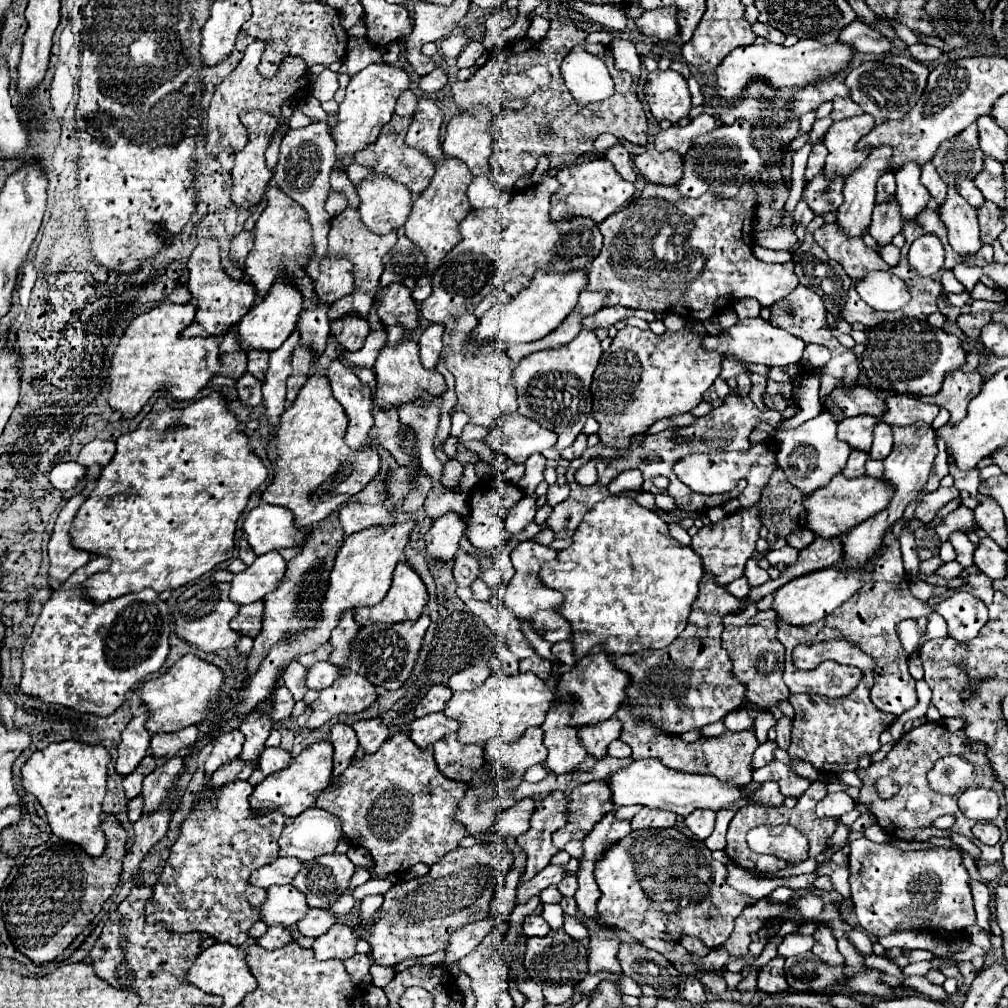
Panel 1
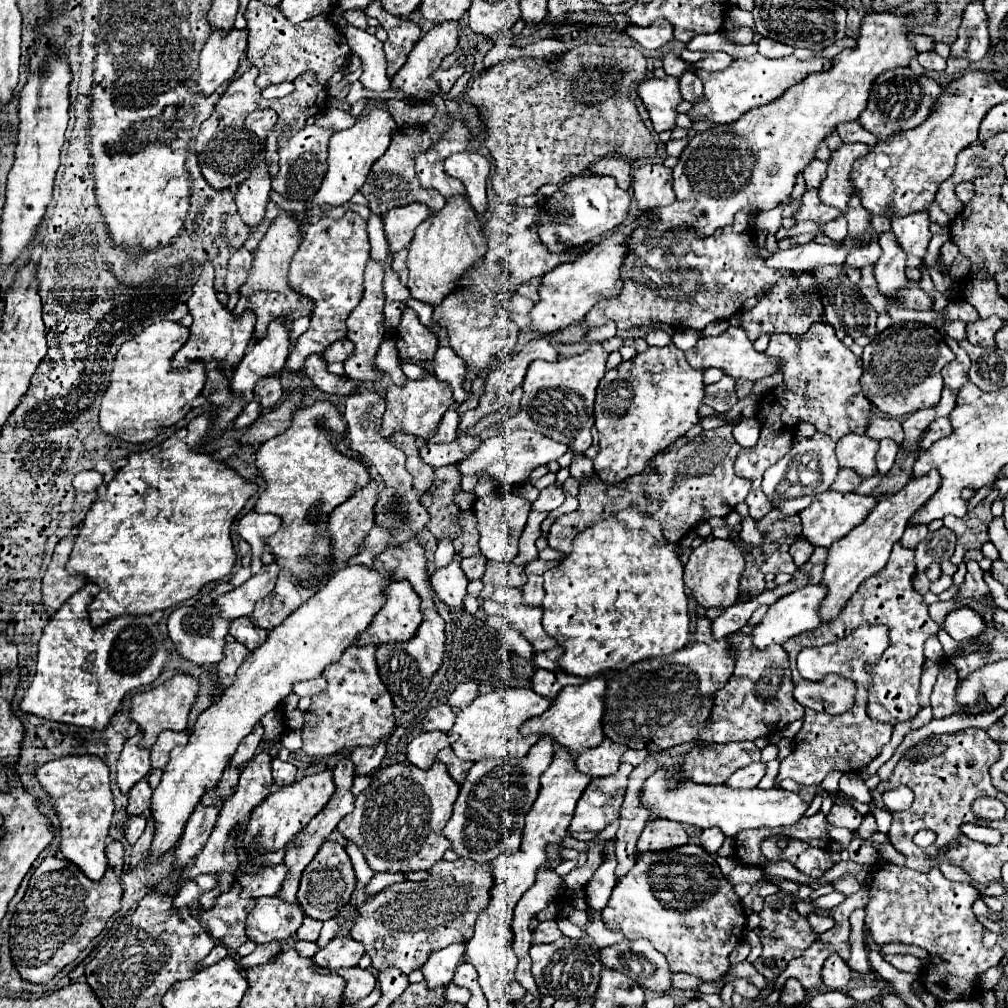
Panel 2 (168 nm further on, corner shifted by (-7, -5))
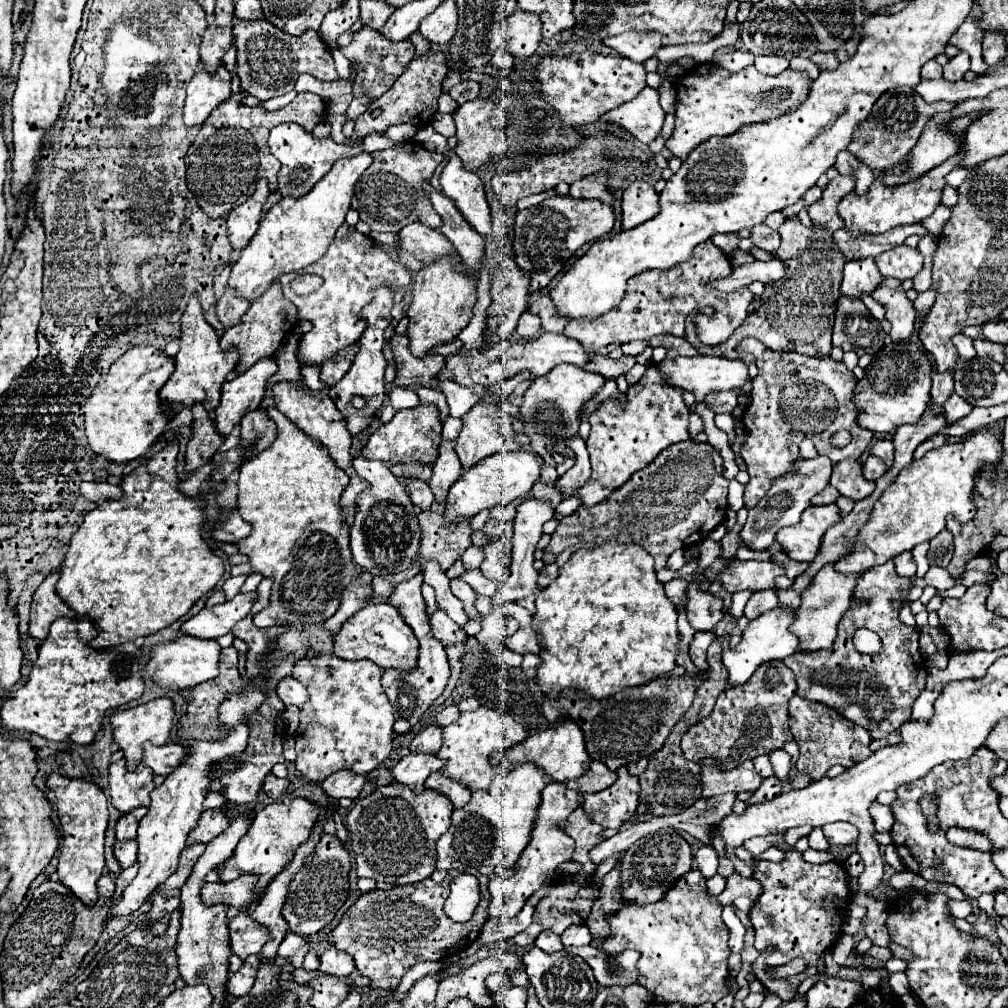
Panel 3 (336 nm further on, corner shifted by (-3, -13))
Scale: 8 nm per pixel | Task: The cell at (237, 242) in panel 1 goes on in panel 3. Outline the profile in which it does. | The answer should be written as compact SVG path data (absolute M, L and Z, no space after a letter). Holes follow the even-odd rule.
M227 288L223 298L217 302L217 318L221 320L221 324L225 328L231 328L241 320L241 316L247 312L247 308L249 308L249 302L241 300L233 290Z

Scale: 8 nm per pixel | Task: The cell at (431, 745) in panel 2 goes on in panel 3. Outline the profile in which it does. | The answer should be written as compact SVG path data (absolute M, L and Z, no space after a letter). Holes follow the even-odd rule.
M409 754L403 756L391 770L391 778L397 784L409 786L415 792L423 792L423 784L429 774L443 768L443 760L431 754Z

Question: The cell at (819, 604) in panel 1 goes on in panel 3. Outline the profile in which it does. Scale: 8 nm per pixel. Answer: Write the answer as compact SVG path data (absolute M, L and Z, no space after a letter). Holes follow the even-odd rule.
M773 608L765 614L761 614L759 618L751 620L749 626L743 630L741 634L741 642L737 644L735 650L727 648L721 654L721 662L727 668L727 680L729 686L739 686L745 684L751 674L763 664L763 662L771 662L771 660L783 660L787 656L791 656L797 650L799 640L789 632L789 624L795 620L795 610L789 608Z

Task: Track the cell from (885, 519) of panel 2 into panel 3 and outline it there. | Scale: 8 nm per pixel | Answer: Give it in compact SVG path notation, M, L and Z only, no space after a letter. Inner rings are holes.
M829 564L821 568L813 578L813 582L801 592L801 606L797 608L795 622L791 624L791 632L799 638L799 652L815 652L815 650L829 648L833 644L837 636L837 624L849 608L849 598L853 594L857 578L859 574L845 576L835 572L833 564Z

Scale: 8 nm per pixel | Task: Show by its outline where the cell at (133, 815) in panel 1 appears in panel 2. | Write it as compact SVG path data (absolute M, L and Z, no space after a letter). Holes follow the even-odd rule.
M141 814L141 816L135 816L135 818L129 818L127 822L125 822L125 838L127 838L127 842L129 844L135 844L137 842L137 838L143 834L143 830L145 830L145 824L147 824L147 820L145 820L145 816Z

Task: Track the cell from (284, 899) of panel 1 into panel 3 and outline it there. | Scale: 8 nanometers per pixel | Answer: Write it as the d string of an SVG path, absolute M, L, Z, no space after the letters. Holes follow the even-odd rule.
M237 914L229 922L229 946L235 956L245 960L249 954L259 954L269 940L269 930L251 920L249 914Z

